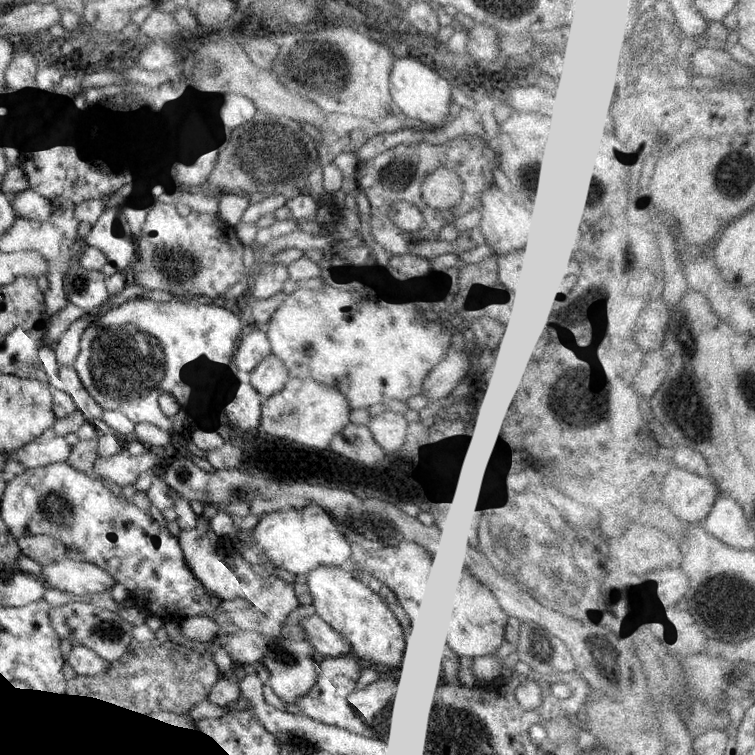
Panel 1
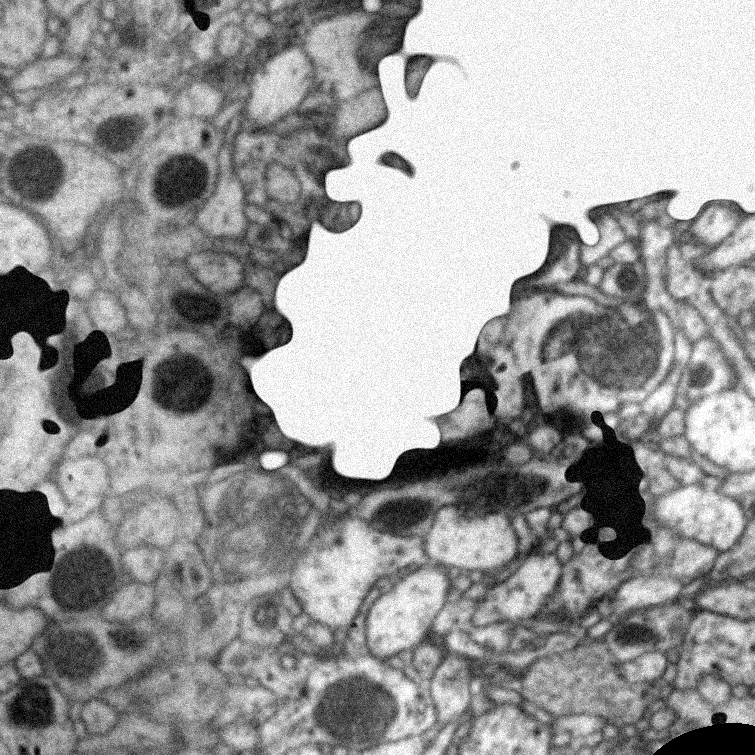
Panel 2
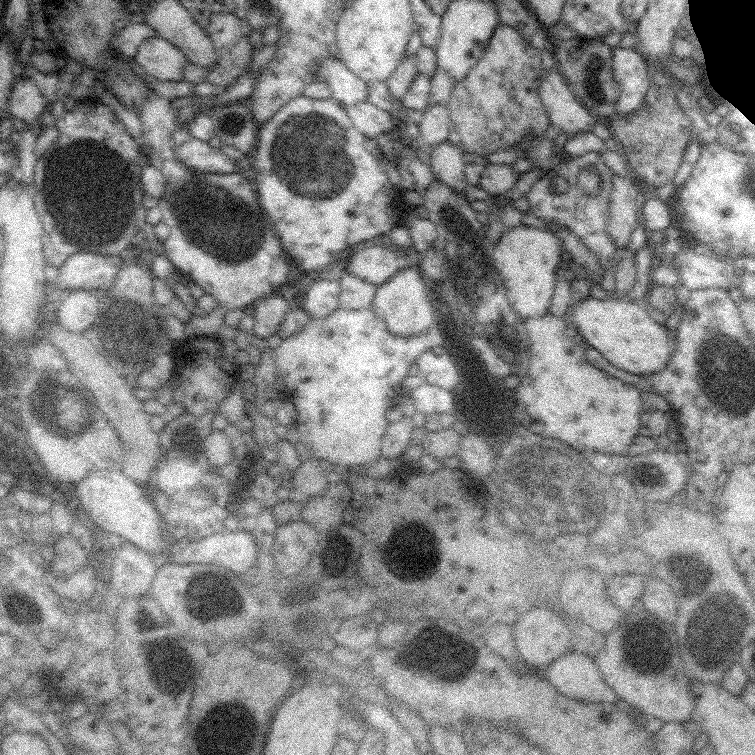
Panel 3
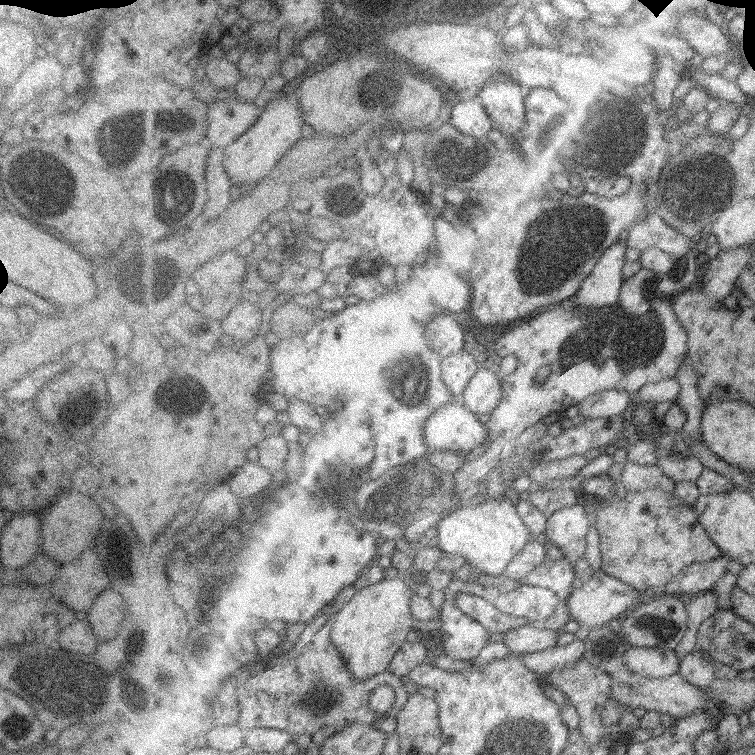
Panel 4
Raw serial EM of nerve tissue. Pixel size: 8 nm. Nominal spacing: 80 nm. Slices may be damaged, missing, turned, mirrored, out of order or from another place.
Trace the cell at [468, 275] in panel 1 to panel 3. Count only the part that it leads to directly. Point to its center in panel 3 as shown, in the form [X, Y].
[310, 480]

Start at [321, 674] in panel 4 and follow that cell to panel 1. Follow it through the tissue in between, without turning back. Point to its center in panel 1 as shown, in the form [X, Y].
[455, 732]

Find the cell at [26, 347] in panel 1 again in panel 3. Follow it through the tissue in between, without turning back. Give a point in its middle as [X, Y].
[347, 89]

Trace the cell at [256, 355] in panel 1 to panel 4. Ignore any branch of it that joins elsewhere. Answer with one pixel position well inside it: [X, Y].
[447, 337]

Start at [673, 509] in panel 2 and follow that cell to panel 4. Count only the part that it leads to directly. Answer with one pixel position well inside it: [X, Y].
[736, 523]

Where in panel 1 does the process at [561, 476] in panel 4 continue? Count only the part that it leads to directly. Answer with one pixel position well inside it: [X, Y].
[124, 467]

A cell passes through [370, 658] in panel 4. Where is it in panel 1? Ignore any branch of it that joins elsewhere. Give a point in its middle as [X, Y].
[341, 601]

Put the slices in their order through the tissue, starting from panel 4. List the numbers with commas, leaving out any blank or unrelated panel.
4, 3, 2, 1

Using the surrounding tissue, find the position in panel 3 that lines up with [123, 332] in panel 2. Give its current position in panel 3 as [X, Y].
[373, 615]

